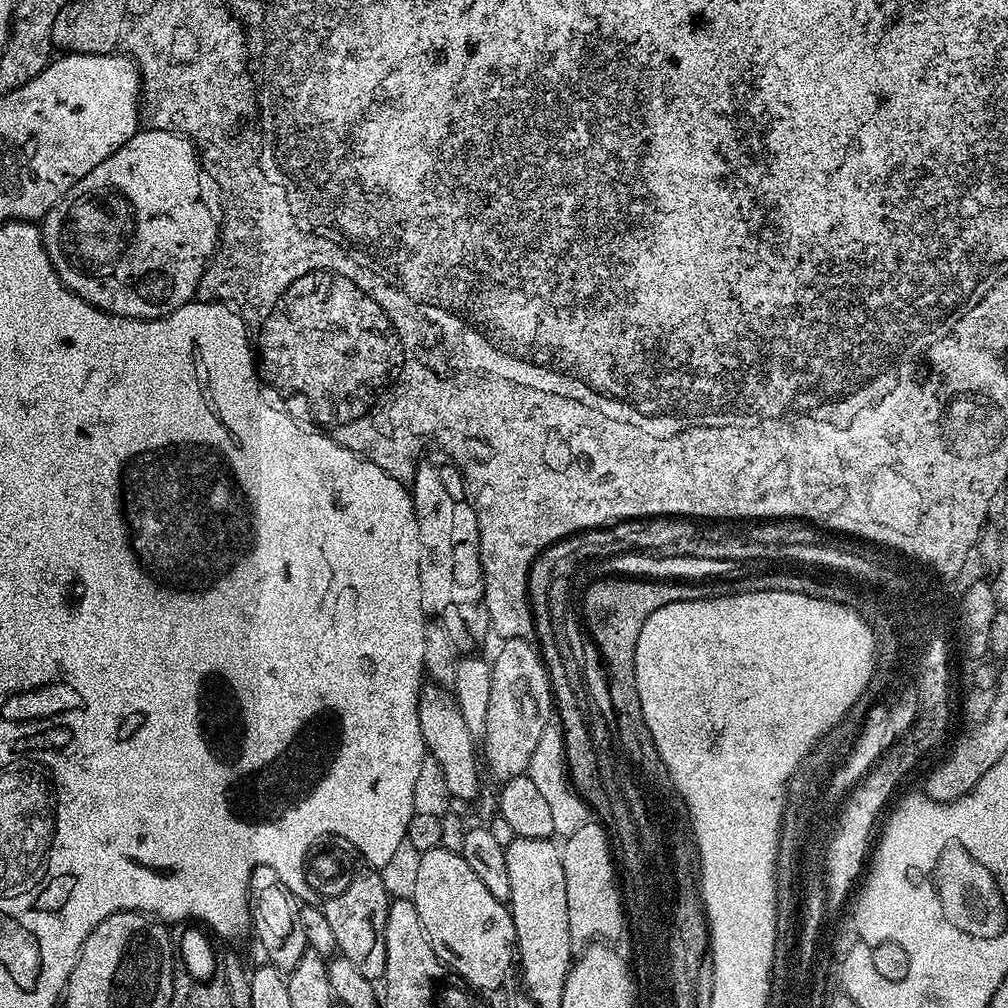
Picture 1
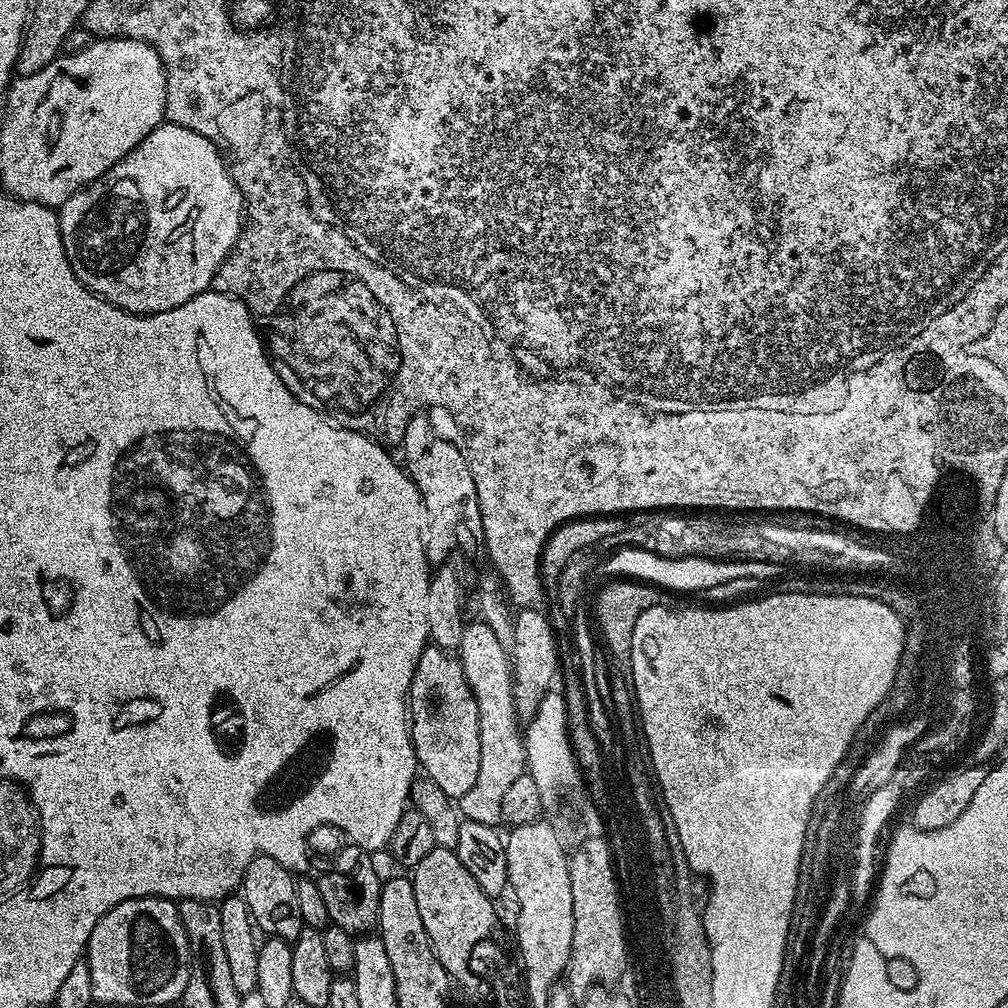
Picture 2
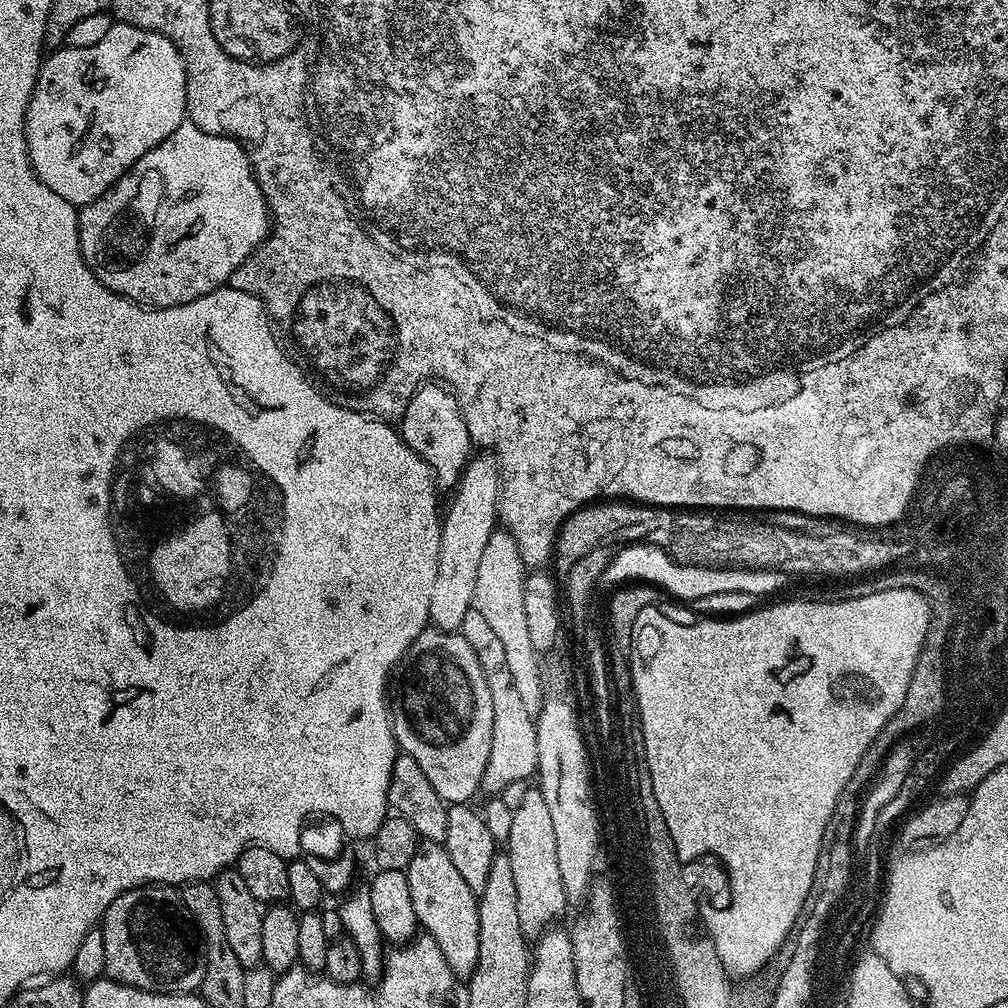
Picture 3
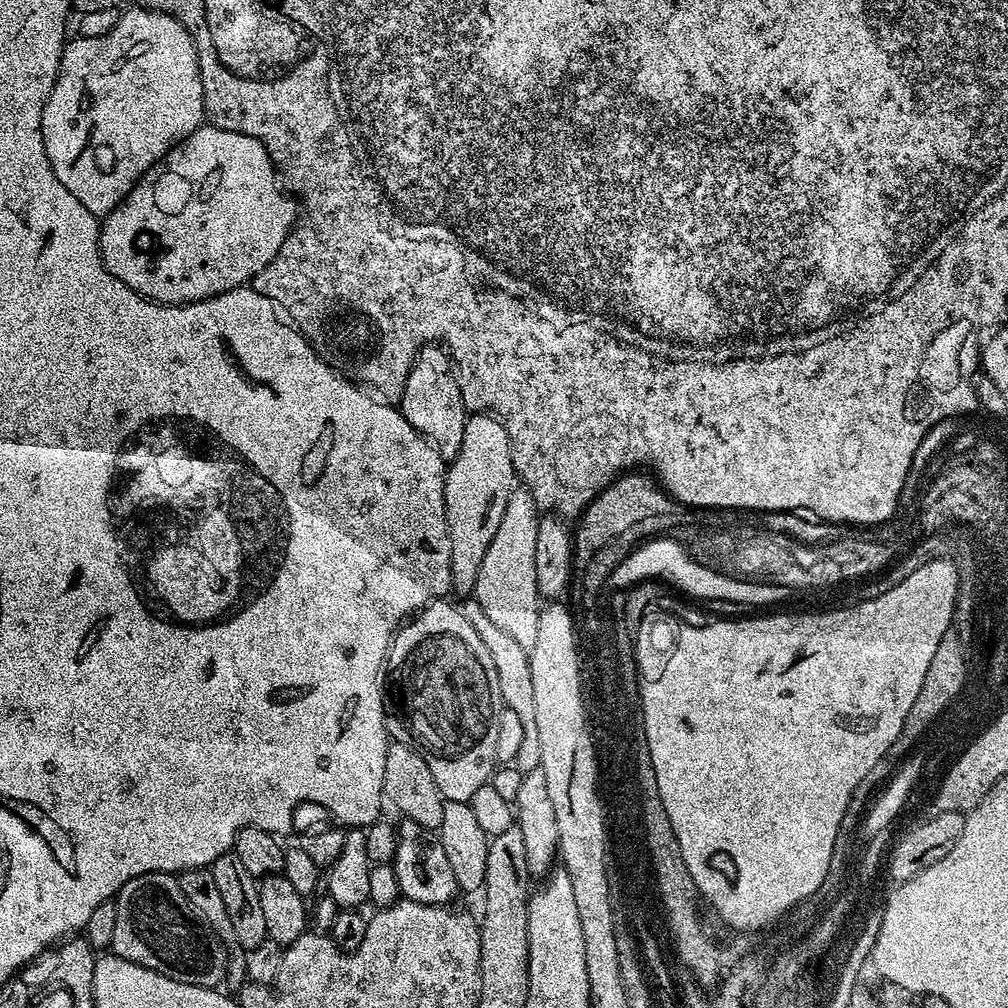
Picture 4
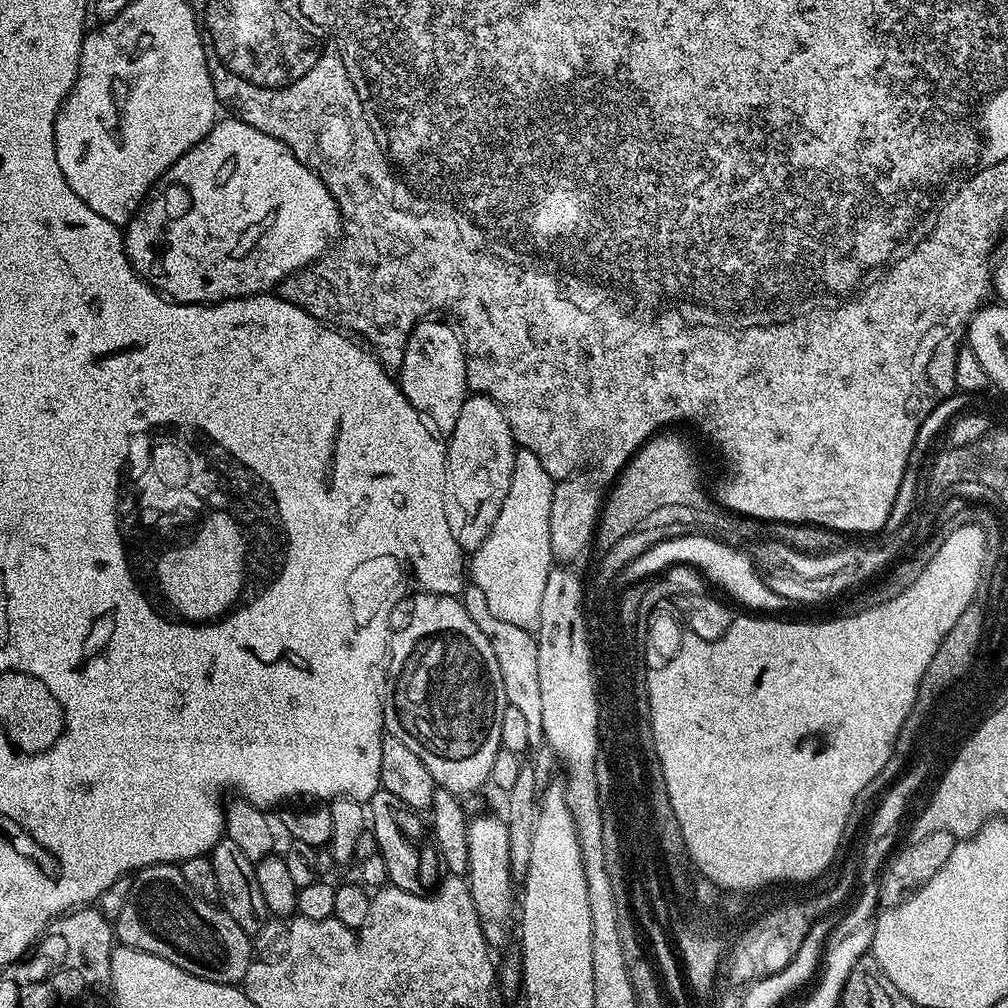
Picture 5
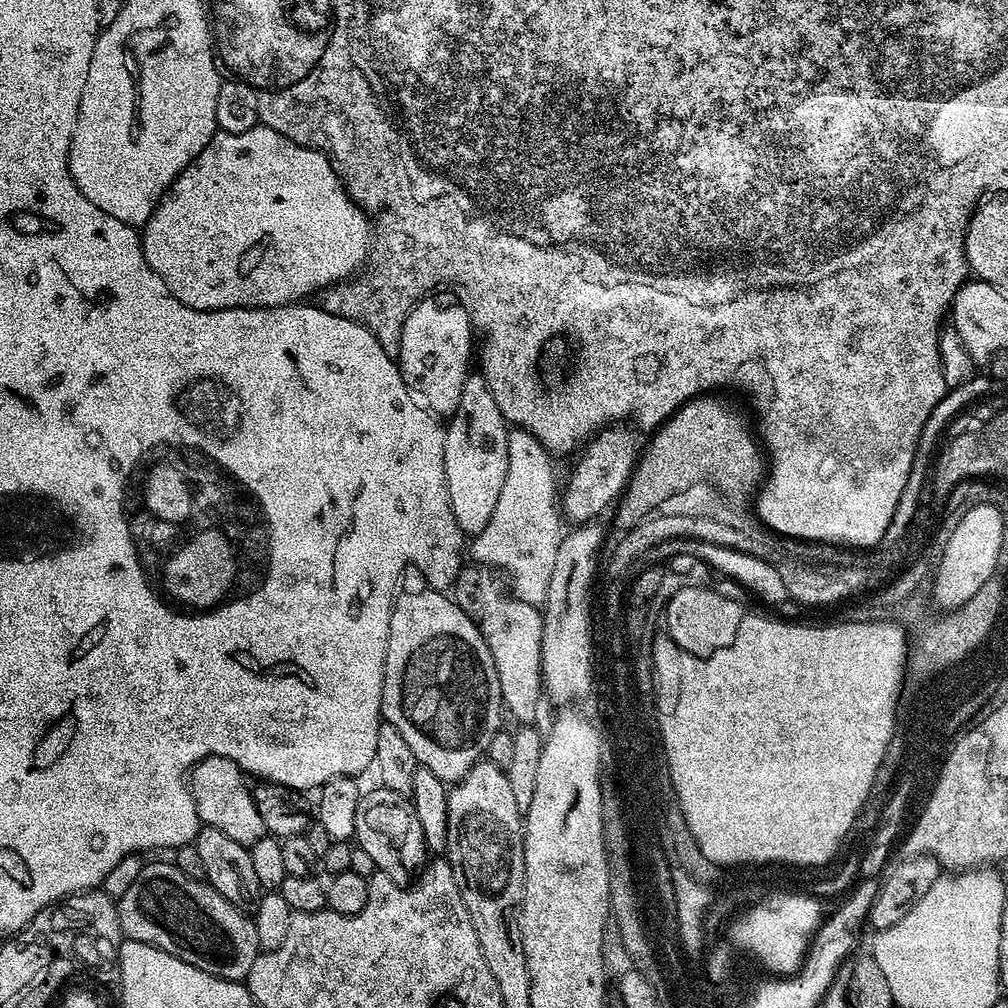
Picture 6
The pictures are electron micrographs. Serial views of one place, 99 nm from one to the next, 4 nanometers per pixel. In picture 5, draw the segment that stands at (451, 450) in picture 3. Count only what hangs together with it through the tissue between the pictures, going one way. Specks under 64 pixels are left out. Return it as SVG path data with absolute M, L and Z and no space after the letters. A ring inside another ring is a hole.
M443 319L422 320L408 335L398 369L398 383L410 406L417 408L437 433L450 434L454 430L454 422L458 422L464 400L470 394L468 360L464 356L464 342L459 331L451 323L443 324L440 320Z

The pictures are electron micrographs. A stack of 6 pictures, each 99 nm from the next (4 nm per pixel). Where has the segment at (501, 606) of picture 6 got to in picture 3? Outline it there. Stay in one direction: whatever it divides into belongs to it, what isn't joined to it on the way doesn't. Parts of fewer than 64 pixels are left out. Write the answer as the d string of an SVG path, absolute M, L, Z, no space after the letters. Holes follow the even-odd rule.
M473 610L466 614L466 618L462 618L462 626L458 631L466 638L466 642L470 642L470 646L474 646L474 654L478 654L478 662L482 662L482 670L490 686L490 698L494 702L494 738L490 742L490 762L486 762L486 774L482 774L480 792L489 792L492 798L496 798L506 790L506 786L514 782L531 781L531 776L533 779L537 775L540 762L536 721L514 686L514 674L510 674L502 641L494 634L490 622Z

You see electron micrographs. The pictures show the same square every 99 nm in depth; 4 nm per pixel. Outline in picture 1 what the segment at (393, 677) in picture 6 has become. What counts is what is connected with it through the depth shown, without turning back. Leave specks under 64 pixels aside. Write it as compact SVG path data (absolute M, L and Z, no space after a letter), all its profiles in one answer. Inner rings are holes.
M425 683L420 694L420 725L425 749L431 759L442 766L442 778L446 778L449 797L475 801L481 795L480 768L476 765L478 744L472 741L475 740L474 734L466 726L466 718L462 718L462 710L456 705L455 695L438 684Z

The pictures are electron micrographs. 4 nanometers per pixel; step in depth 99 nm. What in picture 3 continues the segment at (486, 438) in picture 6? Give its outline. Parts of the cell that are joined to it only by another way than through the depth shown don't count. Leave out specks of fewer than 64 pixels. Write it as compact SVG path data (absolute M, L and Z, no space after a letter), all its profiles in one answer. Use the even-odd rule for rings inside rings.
M491 454L473 455L464 467L460 480L451 493L452 501L442 516L440 526L440 553L438 574L434 578L434 590L430 590L428 619L431 627L444 632L454 632L462 626L462 618L473 611L474 581L478 579L478 565L486 542L498 528L500 510L500 466Z

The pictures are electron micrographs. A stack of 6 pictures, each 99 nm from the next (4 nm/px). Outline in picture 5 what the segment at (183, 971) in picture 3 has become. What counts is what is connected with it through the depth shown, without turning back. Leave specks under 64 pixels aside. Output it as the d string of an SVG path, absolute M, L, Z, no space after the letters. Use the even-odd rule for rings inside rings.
M150 864L132 876L130 894L126 894L126 906L114 921L114 936L123 947L154 954L186 974L194 974L206 982L239 985L246 970L254 963L254 953L249 933L244 932L230 914L226 914L219 903L204 900L182 878L179 867L174 864Z

